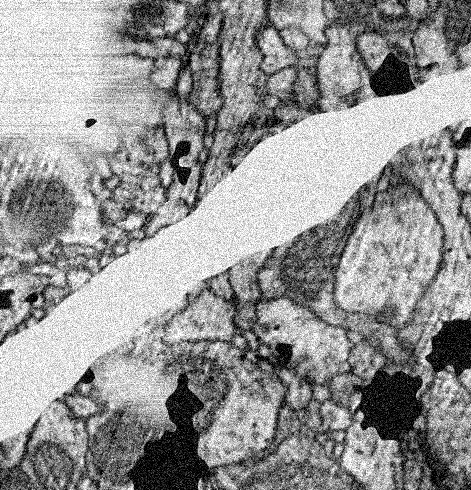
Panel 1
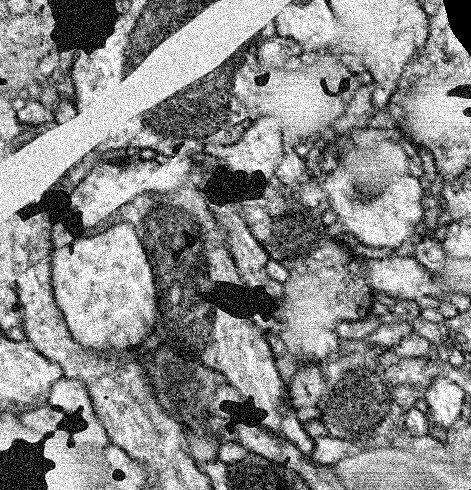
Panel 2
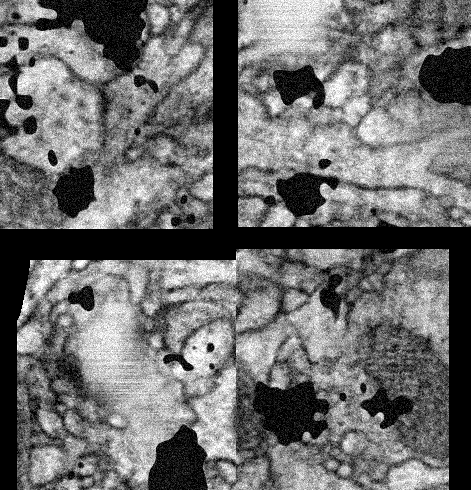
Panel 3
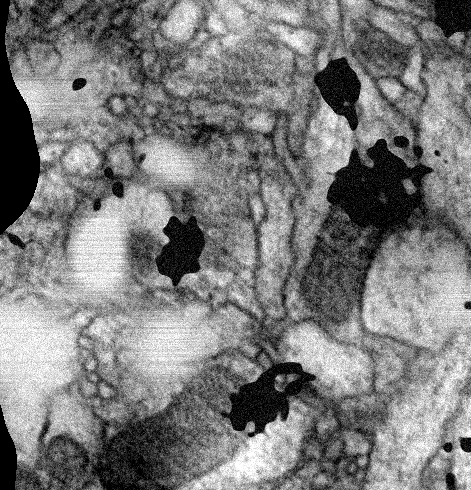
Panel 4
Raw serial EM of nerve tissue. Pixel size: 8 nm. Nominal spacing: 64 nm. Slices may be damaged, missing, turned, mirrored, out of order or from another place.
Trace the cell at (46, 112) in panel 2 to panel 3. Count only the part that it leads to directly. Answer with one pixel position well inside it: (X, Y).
(206, 187)

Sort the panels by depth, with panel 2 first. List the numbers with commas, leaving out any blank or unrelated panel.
2, 4, 1, 3

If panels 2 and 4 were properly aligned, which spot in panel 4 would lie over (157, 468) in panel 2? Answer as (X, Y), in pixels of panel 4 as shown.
(460, 108)

